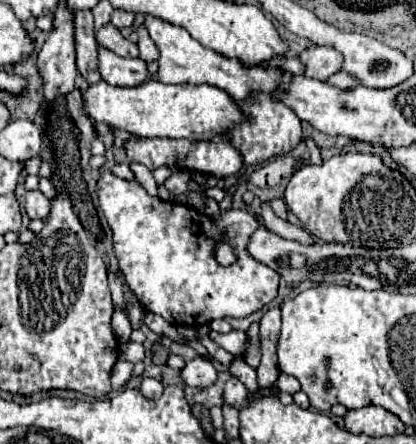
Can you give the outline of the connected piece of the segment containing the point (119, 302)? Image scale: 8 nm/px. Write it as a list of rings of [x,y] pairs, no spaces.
[[[107,271],[107,277],[109,277],[109,289],[111,289],[111,295],[113,295],[113,305],[117,305],[119,309],[125,309],[125,299],[123,299],[123,281],[121,281],[119,275],[113,273],[113,271]]]

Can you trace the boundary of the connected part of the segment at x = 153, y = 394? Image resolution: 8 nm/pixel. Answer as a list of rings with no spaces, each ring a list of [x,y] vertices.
[[[145,377],[143,383],[141,383],[141,387],[139,387],[139,391],[141,391],[143,397],[147,397],[147,399],[157,399],[157,397],[161,397],[161,393],[163,393],[163,385],[161,385],[157,379]]]

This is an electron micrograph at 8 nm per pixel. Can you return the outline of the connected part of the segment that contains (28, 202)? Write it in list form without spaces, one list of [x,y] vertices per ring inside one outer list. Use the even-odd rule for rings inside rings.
[[[33,189],[33,191],[27,191],[27,197],[25,197],[25,211],[31,219],[45,219],[49,215],[49,199]]]

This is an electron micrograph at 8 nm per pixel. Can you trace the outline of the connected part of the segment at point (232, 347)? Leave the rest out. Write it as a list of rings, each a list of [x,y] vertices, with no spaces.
[[[233,330],[227,335],[221,335],[217,331],[209,331],[209,339],[215,341],[219,347],[227,349],[233,355],[244,354],[249,346],[249,337],[246,332]]]

